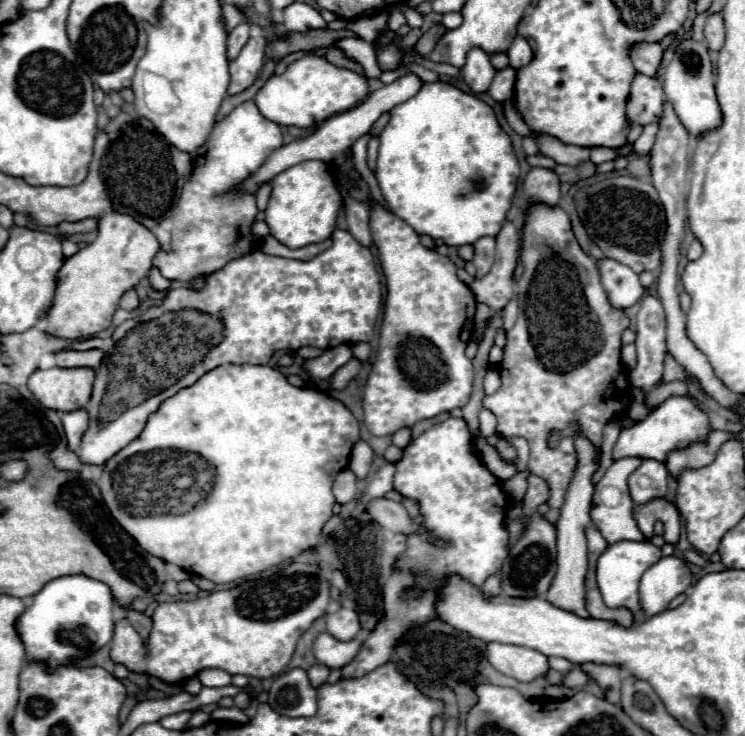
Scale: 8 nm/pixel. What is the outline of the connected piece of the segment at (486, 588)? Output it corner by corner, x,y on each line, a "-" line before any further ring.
499,575
489,577
489,579
485,581
485,585
481,587
481,593
483,593
485,597
495,597
495,595
499,595
499,593
501,593
501,589
499,589

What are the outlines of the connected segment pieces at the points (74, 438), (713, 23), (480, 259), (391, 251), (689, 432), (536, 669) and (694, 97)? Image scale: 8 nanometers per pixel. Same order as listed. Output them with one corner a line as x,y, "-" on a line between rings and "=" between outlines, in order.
85,407
73,409
69,413
63,413
61,419
63,419
63,427
65,427
65,433
67,433
67,439
69,439
69,449
79,449
81,437
87,431
87,425
89,425
87,409
=
713,13
707,17
705,23
705,39
707,39
707,47
711,51
719,51
723,47
725,41
725,25
723,25
723,15
721,13
=
483,237
473,247
475,247
473,265
477,267
475,279
481,279
481,277
485,277
489,273
493,261
495,261
495,239
493,237
=
377,201
369,207
369,229
377,247
381,269
385,273
387,297
385,315
379,333
379,351
371,365
365,385
363,411
367,429
377,435
393,435
401,427
413,427
421,419
433,419
443,411
463,407
469,401
473,387
473,365
465,355
465,347
473,335
475,297
471,289
457,277
457,267
449,257
439,255
421,245
419,235
=
669,397
647,419
635,423
631,429
621,429
621,435
611,451
611,457
613,459
643,457
665,461
667,453
675,449
675,445
687,445
687,441
695,441
695,437
703,437
703,433
709,431
711,425
707,415
701,409
697,409
687,397
=
489,643
487,657
497,671
517,681
529,683
539,677
547,677
549,663
547,657
539,651
517,647
517,645
503,645
503,643
=
687,39
679,45
673,61
665,67
663,75
663,89
667,95
667,101
675,109
679,121
683,127
693,135
701,137
707,131
715,131
723,123
721,107
715,95
715,77
713,77
713,65
707,53
707,47
703,43
697,43
693,39

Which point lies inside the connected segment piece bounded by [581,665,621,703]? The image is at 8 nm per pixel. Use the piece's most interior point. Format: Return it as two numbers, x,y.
607,677

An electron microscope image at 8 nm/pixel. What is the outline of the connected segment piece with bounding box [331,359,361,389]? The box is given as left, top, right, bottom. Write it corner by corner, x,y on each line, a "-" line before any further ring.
351,359
347,365
343,365
341,369
335,371
335,375
331,377
331,385
333,385
335,389
343,389
343,387
357,375
359,369
361,369
361,363
359,363
357,359

